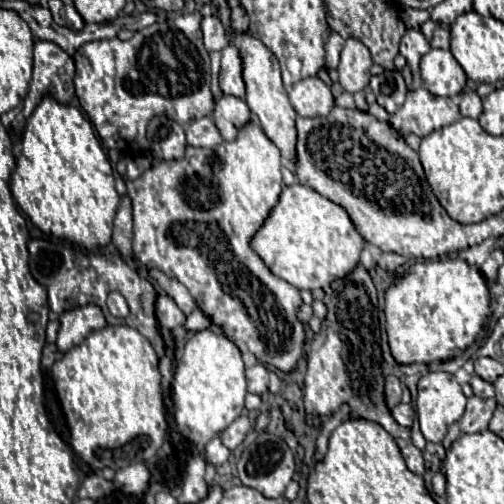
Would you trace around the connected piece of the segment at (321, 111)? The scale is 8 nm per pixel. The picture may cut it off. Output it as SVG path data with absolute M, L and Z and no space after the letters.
M310 76L296 82L288 92L288 96L298 116L304 116L304 118L326 116L334 106L330 88L318 76Z

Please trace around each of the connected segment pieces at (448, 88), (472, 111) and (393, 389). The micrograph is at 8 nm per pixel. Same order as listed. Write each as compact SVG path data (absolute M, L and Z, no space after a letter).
M430 50L420 60L424 88L434 96L456 96L466 84L466 74L448 50Z
M464 92L460 96L460 114L468 118L478 118L482 114L482 102L476 92Z
M388 376L386 378L386 384L384 384L384 400L386 400L386 406L392 410L396 404L400 404L400 396L402 396L400 380L396 376Z

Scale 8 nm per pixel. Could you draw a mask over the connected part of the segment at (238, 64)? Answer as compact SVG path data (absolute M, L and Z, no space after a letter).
M226 46L222 50L220 88L224 94L234 94L238 98L246 96L246 84L242 80L242 56L236 46Z

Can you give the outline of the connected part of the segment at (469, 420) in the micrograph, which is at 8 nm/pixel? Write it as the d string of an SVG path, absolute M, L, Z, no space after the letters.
M470 396L468 398L468 406L464 416L460 418L460 430L466 434L474 434L474 432L482 432L488 428L488 422L492 418L496 400L486 400L486 398L478 398L478 396Z

